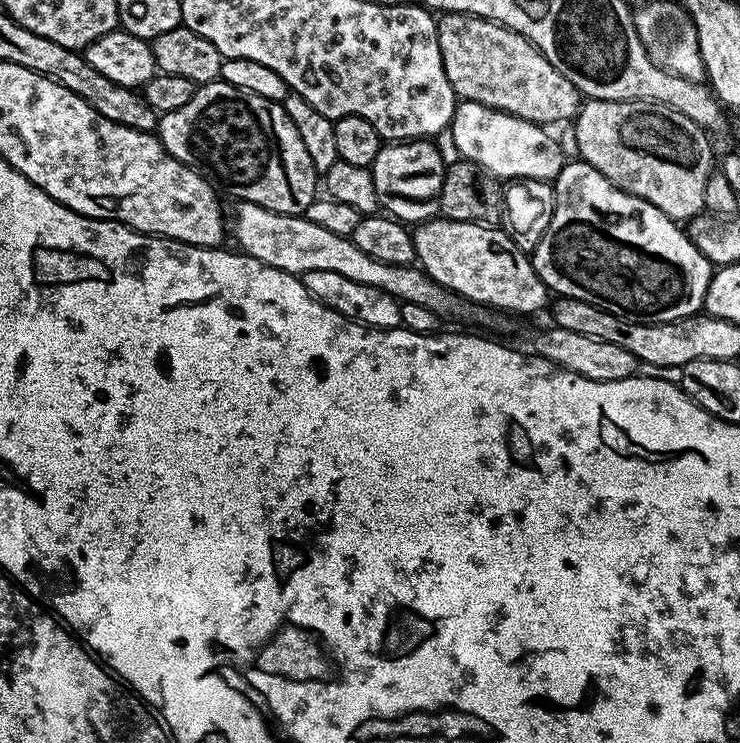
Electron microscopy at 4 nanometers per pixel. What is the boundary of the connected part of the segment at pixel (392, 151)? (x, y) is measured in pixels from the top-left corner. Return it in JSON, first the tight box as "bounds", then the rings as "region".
{"bounds":[370,138,446,226],"region":[[[428,138],[385,143],[378,150],[378,158],[374,158],[370,169],[372,177],[374,178],[374,190],[380,199],[379,207],[383,209],[387,215],[401,222],[407,222],[412,226],[429,219],[430,212],[428,212],[428,203],[430,203],[431,200],[433,203],[433,201],[439,197],[440,191],[442,190],[446,159],[444,160],[443,154],[432,144],[435,143]]]}

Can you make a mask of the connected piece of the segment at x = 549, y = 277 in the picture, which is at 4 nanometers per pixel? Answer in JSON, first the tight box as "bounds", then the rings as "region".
{"bounds":[530,158,714,324],"region":[[[572,158],[565,163],[563,170],[556,176],[554,181],[556,190],[556,205],[554,214],[550,218],[550,226],[542,234],[542,238],[530,253],[530,259],[534,270],[540,276],[541,282],[547,286],[557,297],[569,296],[578,298],[582,302],[590,302],[590,306],[598,306],[610,314],[620,316],[624,320],[636,320],[640,324],[661,324],[662,322],[674,322],[687,316],[697,315],[703,309],[706,290],[712,281],[714,265],[707,260],[694,246],[694,242],[689,238],[687,231],[677,221],[672,220],[662,212],[657,206],[650,202],[636,197],[632,193],[623,192],[614,182],[608,181],[601,173],[581,158]]]}

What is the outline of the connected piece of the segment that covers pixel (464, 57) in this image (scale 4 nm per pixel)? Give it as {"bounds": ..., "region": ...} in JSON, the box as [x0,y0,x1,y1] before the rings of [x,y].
{"bounds":[436,12,582,126],"region":[[[449,12],[439,17],[436,37],[442,50],[446,78],[450,78],[452,88],[460,100],[473,100],[541,126],[553,126],[559,120],[571,121],[577,115],[582,104],[581,93],[562,74],[558,74],[558,70],[554,70],[548,59],[522,34],[495,24],[492,20]]]}

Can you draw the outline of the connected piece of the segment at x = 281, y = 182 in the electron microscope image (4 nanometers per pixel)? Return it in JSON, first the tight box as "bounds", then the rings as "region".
{"bounds":[158,79,318,216],"region":[[[222,79],[211,80],[197,87],[186,106],[159,117],[158,135],[162,146],[171,156],[178,158],[178,162],[208,177],[217,189],[225,188],[230,195],[236,196],[237,201],[254,202],[278,214],[303,216],[313,200],[317,199],[318,174],[314,170],[314,162],[310,162],[310,153],[306,151],[302,137],[279,100],[267,100],[258,94],[250,94]]]}

